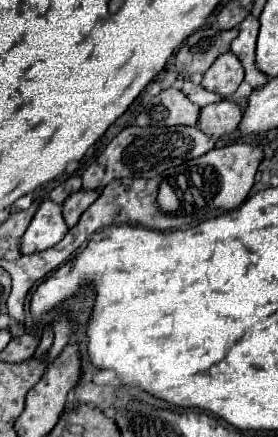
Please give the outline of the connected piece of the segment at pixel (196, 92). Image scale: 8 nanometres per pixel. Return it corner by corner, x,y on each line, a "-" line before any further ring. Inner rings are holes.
184,80
184,82
182,82
182,92
184,92
194,104
198,104
200,108
204,108
204,106
208,106
208,104
214,104
214,102
226,100
226,98
220,96
220,94
212,94
212,92
204,90
200,84
194,84
192,80

